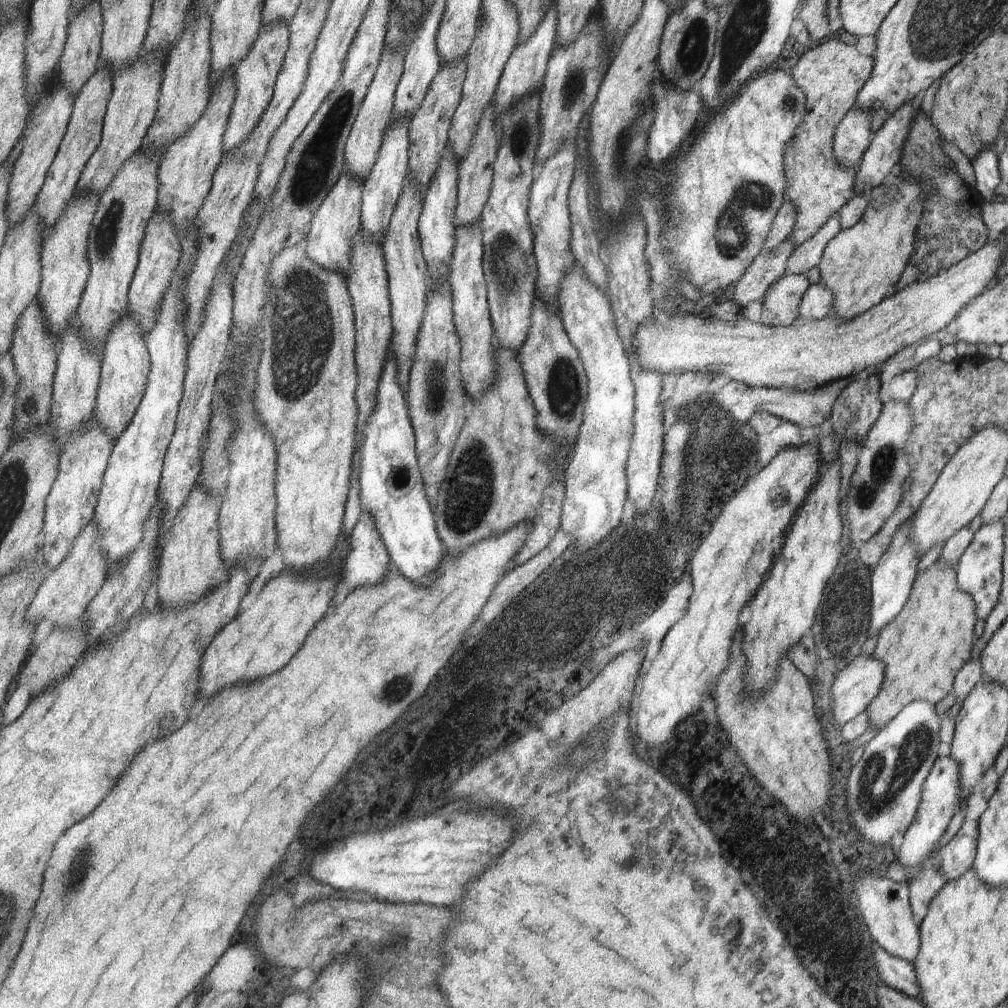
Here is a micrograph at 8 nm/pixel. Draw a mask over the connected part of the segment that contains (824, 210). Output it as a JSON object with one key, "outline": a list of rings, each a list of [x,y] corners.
{"outline":[[[834,35],[818,43],[813,43],[797,60],[791,69],[791,78],[795,86],[804,94],[805,112],[798,127],[792,132],[791,138],[784,144],[782,152],[783,170],[786,180],[785,199],[794,204],[796,222],[790,236],[797,246],[810,239],[823,226],[823,223],[852,199],[854,194],[854,174],[857,166],[845,168],[834,159],[832,151],[832,136],[843,115],[854,106],[856,94],[869,78],[872,69],[872,58],[863,56],[850,44],[835,40]]]}

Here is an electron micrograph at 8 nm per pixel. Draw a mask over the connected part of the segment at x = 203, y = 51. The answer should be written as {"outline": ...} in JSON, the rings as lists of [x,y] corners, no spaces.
{"outline":[[[193,4],[193,12],[190,15],[193,15],[194,18],[189,18],[183,38],[171,48],[165,64],[157,118],[151,125],[142,146],[144,152],[149,155],[159,154],[164,157],[166,152],[202,118],[210,103],[212,86],[208,76],[210,75],[212,57],[210,45],[212,16],[208,11],[204,12],[203,17],[199,17],[198,12],[199,10]]]}

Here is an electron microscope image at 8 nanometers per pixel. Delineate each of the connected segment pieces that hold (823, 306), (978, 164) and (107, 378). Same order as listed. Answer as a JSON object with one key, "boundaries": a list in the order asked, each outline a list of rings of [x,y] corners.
{"boundaries":[[[[813,283],[807,287],[798,304],[798,322],[822,319],[830,314],[833,295],[824,284]]],[[[983,150],[970,162],[974,175],[976,194],[980,196],[989,195],[995,192],[997,184],[1002,182],[998,171],[997,158],[993,150]]],[[[127,314],[110,332],[106,348],[102,354],[102,379],[98,394],[98,403],[94,416],[115,441],[129,428],[142,406],[146,388],[150,382],[150,372],[153,363],[147,348],[142,329],[136,321]]]]}

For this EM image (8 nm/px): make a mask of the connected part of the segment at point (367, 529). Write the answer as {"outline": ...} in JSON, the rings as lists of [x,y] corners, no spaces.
{"outline":[[[365,509],[359,522],[355,525],[354,531],[349,536],[347,556],[341,570],[341,580],[348,586],[350,595],[353,591],[357,591],[359,587],[363,589],[383,583],[388,578],[391,567],[393,567],[393,564],[390,552],[382,534],[378,531],[378,524],[372,512]]]}

